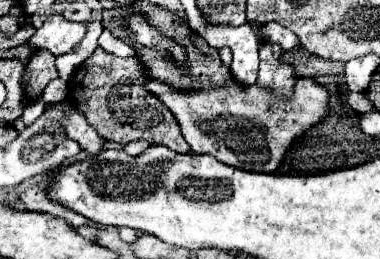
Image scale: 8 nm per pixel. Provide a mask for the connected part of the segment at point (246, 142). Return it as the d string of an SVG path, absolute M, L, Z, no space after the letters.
M149 78L147 80L149 90L159 96L159 100L173 112L177 118L181 132L191 146L195 154L211 154L215 160L241 168L241 170L251 170L251 172L275 172L285 158L285 154L291 150L293 142L311 129L329 114L329 92L313 82L311 78L299 78L295 84L293 98L277 98L273 92L259 88L259 86L245 86L245 84L227 84L227 86L217 86L217 88L205 88L205 92L173 92L173 88L161 84L159 80Z

